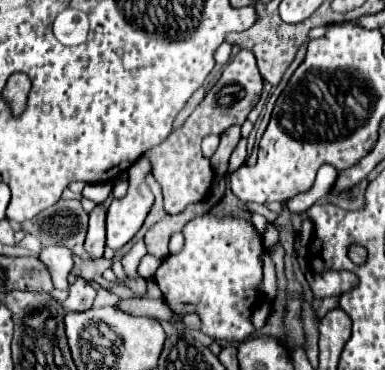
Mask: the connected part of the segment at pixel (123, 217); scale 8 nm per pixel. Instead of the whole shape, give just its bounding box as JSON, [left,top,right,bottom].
[107,158,153,250]

